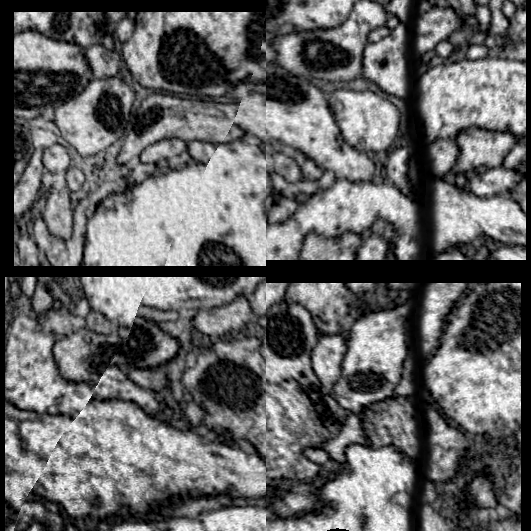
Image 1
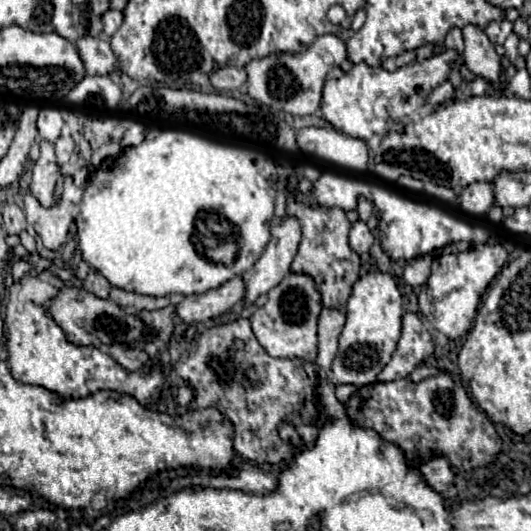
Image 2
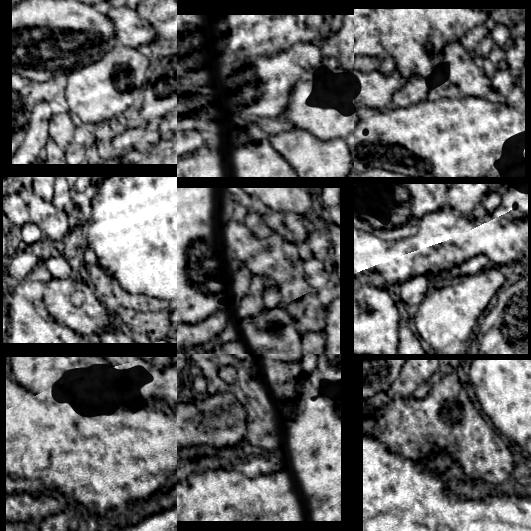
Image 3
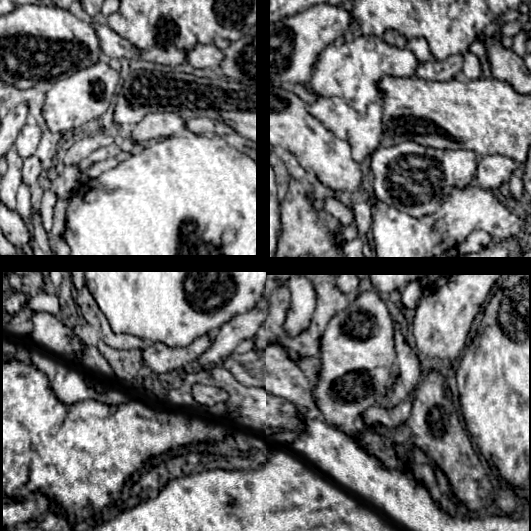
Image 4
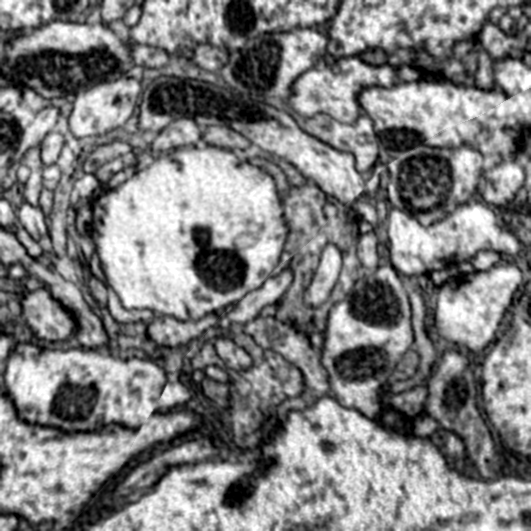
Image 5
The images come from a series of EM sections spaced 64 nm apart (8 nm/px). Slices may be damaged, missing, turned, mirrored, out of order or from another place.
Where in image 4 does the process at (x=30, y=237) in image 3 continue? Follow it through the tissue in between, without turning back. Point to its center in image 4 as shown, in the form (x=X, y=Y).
(x=5, y=249)

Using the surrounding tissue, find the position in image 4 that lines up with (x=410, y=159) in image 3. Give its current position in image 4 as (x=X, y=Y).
(x=441, y=133)

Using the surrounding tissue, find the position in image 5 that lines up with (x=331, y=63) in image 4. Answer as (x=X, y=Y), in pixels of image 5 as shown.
(x=317, y=85)

